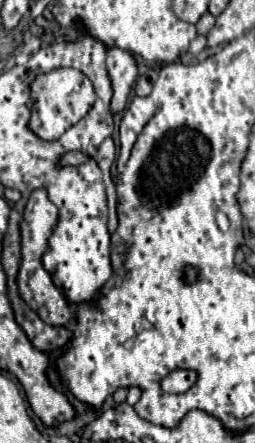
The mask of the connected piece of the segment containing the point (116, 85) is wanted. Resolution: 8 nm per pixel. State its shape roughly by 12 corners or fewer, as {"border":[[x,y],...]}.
{"border":[[121,48],[107,52],[113,86],[109,108],[125,108],[137,80],[135,58]]}

